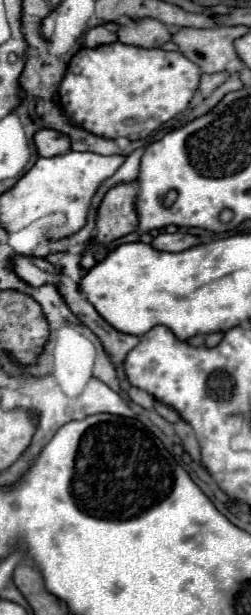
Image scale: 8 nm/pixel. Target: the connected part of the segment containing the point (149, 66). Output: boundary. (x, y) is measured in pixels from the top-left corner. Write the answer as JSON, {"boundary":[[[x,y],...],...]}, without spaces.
{"boundary":[[[113,42],[97,48],[81,48],[71,58],[69,68],[59,84],[59,98],[65,114],[87,132],[109,138],[125,136],[129,140],[139,140],[147,138],[161,124],[165,124],[175,114],[185,110],[197,86],[199,86],[199,68],[179,52],[165,52],[159,48],[155,50],[129,48],[121,42]]]}

